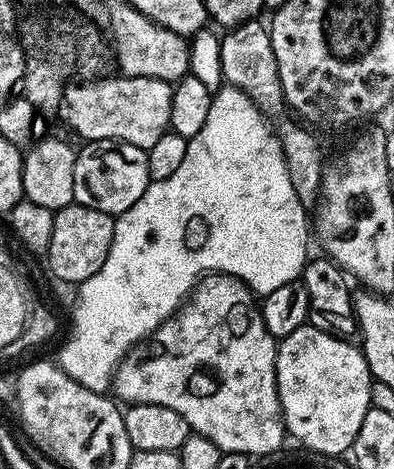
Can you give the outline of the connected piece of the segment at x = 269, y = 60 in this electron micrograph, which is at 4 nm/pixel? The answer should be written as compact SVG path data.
M260 18L249 19L236 27L228 28L220 36L221 78L230 87L237 87L251 97L261 114L276 121L287 111L285 94L279 81L279 65L275 61L275 49L271 49L268 26Z

